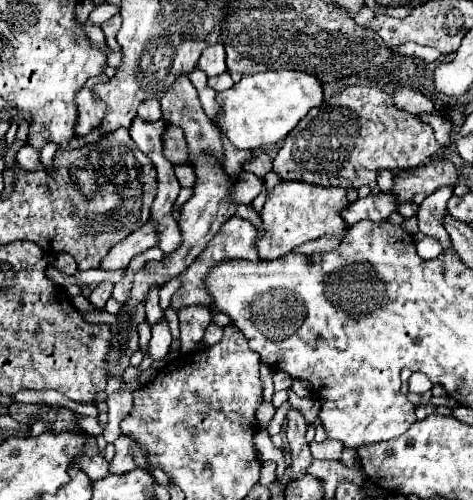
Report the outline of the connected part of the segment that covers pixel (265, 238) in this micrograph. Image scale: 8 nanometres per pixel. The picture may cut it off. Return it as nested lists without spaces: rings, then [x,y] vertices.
[[[292,180],[276,184],[274,190],[268,194],[262,212],[258,214],[262,218],[262,234],[256,238],[254,246],[258,250],[260,260],[280,258],[292,252],[296,246],[326,234],[340,236],[346,226],[346,222],[340,218],[340,210],[344,206],[348,206],[344,188],[322,188]]]

